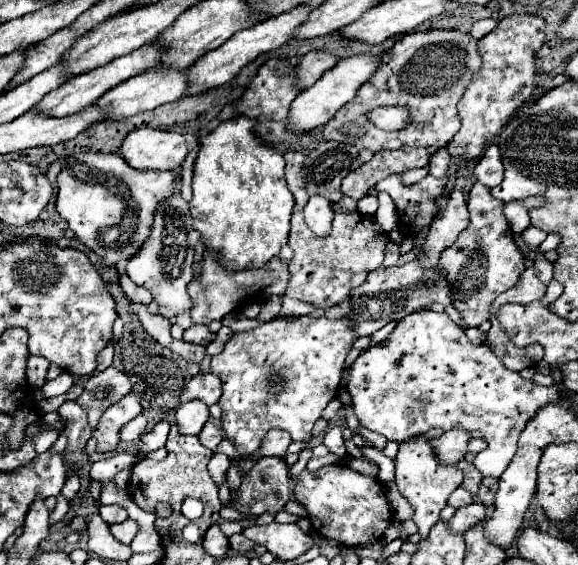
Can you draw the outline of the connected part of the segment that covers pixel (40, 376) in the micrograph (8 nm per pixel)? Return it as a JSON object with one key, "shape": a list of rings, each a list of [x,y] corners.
{"shape":[[[30,357],[30,359],[28,359],[28,369],[26,369],[28,383],[30,383],[32,387],[42,387],[42,385],[46,383],[48,367],[50,367],[50,363],[48,363],[44,357]]]}

